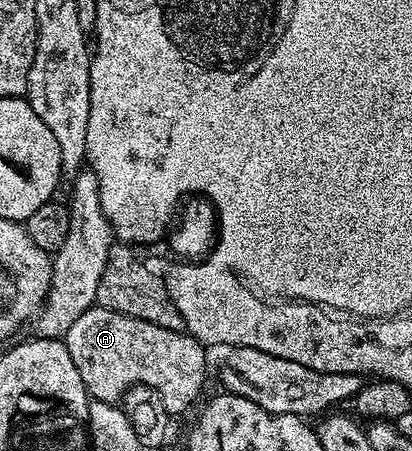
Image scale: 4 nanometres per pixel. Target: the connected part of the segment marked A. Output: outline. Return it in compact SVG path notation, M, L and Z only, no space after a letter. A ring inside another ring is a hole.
M94 306L71 322L63 339L67 354L71 354L71 362L75 362L90 397L102 404L117 404L132 384L146 384L157 391L159 398L163 398L163 406L167 406L170 417L177 418L180 412L187 411L196 402L205 384L206 345L200 344L184 330L167 330L163 326L155 326L155 322L143 322L115 310Z

